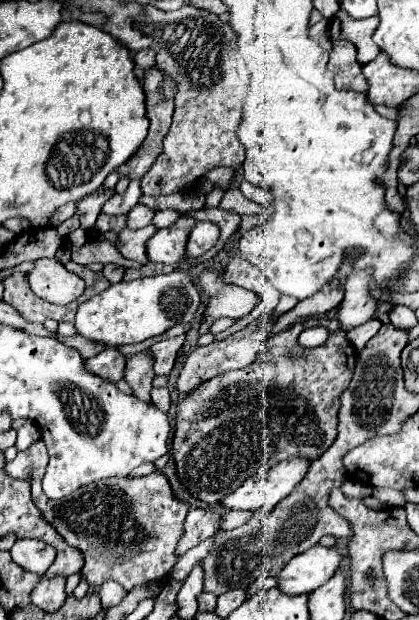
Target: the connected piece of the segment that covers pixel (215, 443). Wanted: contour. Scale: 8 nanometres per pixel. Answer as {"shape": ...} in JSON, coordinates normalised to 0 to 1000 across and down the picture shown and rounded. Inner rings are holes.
{"shape":[[[740,513],[730,519],[697,523],[687,532],[668,539],[644,542],[625,555],[611,581],[597,590],[520,603],[506,613],[473,623],[439,645],[430,645],[411,729],[425,768],[444,781],[453,797],[496,813],[530,810],[539,797],[558,794],[558,787],[578,784],[587,771],[597,771],[606,761],[640,752],[644,745],[683,742],[706,732],[730,735],[740,742],[764,739],[797,716],[797,706],[807,700],[802,684],[811,661],[811,635],[835,623],[850,574],[854,568],[840,558],[840,552],[831,552],[826,535],[807,532],[802,513]],[[730,526],[783,529],[783,552],[749,565],[726,565],[711,555],[711,539]]]}

